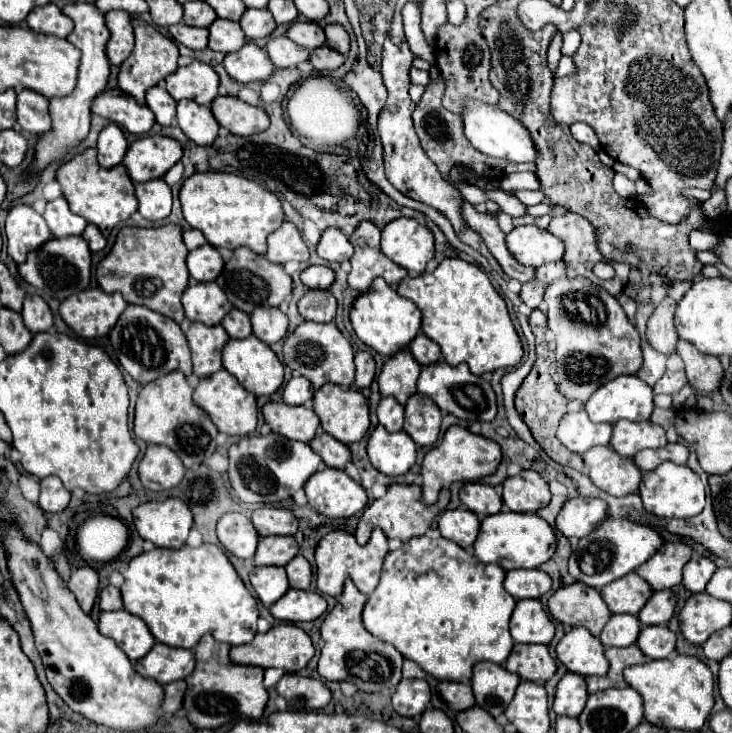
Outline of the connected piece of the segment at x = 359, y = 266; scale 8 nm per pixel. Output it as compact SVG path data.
M362 222L356 232L350 236L354 246L354 256L350 258L352 272L348 274L348 286L358 292L368 292L370 282L378 276L388 284L400 282L408 276L408 272L394 264L380 248L380 230L372 222Z

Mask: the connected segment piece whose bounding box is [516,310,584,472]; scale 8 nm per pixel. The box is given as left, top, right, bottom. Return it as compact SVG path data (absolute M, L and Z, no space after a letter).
M534 310L532 316L530 316L530 326L532 326L532 332L534 332L534 336L536 336L536 358L538 358L538 360L534 362L530 374L526 376L526 380L522 382L522 386L520 386L518 392L516 392L516 410L518 410L518 414L522 416L522 420L528 424L534 440L544 448L544 452L546 452L552 460L556 460L556 462L560 462L560 464L566 464L566 466L582 472L582 470L584 470L584 460L582 460L582 456L570 452L570 450L568 450L566 446L562 446L562 442L558 442L558 438L556 438L556 428L558 428L562 416L566 414L568 402L566 402L566 396L562 396L562 394L558 392L558 384L552 380L550 366L552 366L554 360L552 360L552 352L548 350L548 342L546 342L546 314L540 312L540 310Z

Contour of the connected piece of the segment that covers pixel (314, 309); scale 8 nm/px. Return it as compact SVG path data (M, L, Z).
M308 290L298 302L302 318L312 322L332 322L336 316L336 308L338 304L330 290Z

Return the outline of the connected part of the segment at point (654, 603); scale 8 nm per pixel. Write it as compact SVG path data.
M672 590L666 592L654 592L652 598L646 602L642 612L638 612L638 618L644 626L656 626L656 624L668 624L676 608L676 596Z

